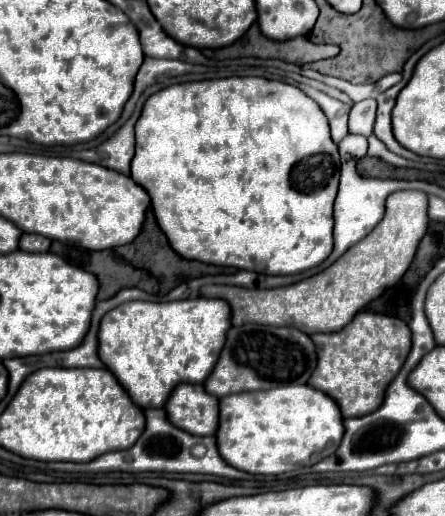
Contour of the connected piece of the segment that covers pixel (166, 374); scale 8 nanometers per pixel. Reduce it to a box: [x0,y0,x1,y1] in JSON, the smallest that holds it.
[99,298,231,408]

